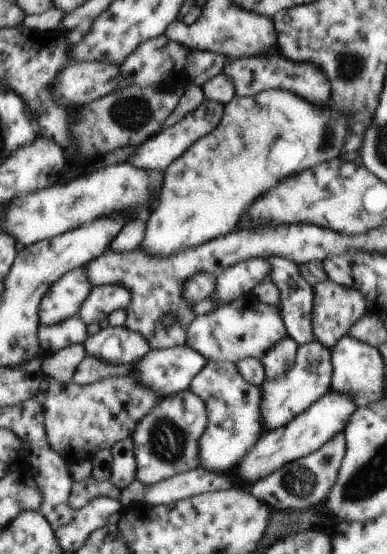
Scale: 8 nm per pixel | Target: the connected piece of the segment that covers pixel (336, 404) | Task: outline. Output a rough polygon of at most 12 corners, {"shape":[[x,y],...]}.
{"shape":[[330,389],[266,431],[236,467],[255,484],[342,431],[354,398]]}

